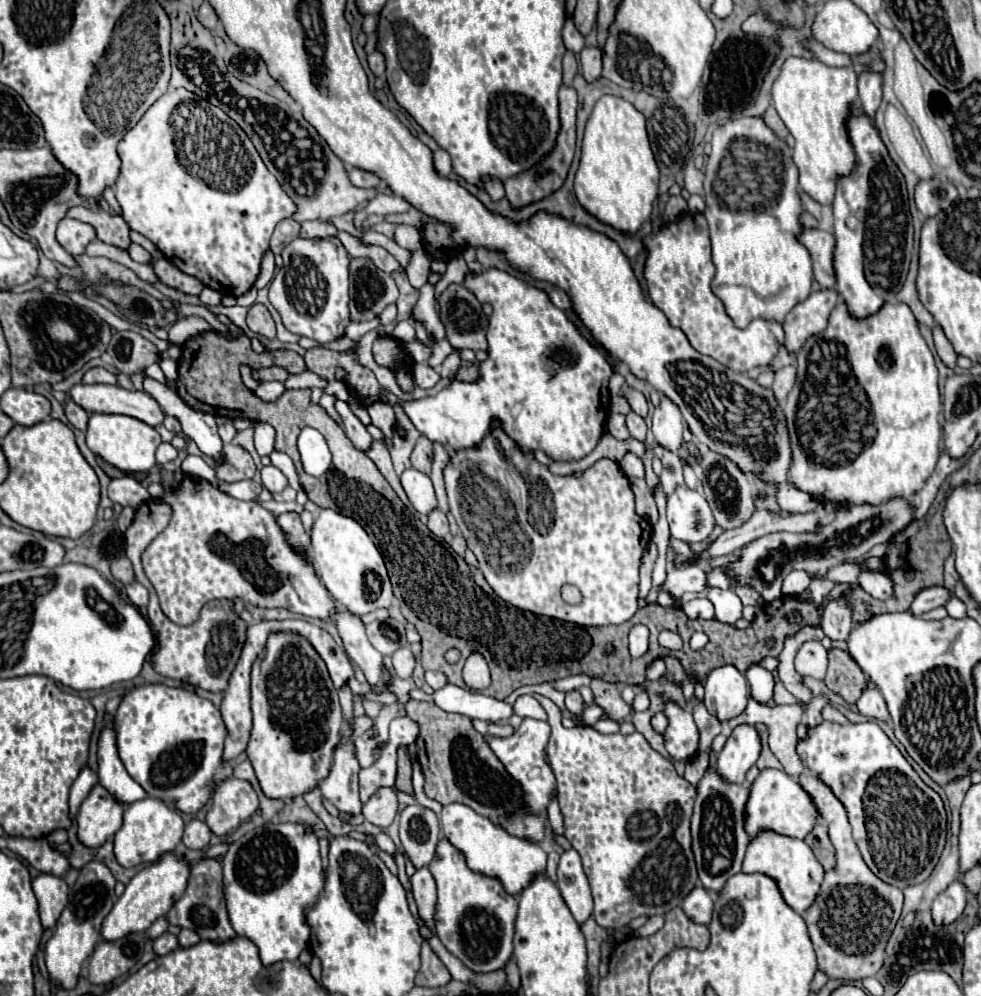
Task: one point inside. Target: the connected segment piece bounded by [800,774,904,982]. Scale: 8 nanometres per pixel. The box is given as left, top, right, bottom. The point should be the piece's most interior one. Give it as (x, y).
(850, 922)

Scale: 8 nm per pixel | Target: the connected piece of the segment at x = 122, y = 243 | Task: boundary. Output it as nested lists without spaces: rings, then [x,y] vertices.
[[[78,204],[78,206],[72,206],[68,208],[66,216],[70,218],[76,218],[76,220],[82,220],[82,222],[88,222],[96,228],[96,234],[102,242],[108,242],[108,244],[114,244],[114,246],[120,246],[120,248],[128,248],[130,244],[130,236],[128,236],[128,224],[124,222],[124,218],[116,216],[114,212],[100,212],[96,210],[94,206],[88,208],[88,204]]]

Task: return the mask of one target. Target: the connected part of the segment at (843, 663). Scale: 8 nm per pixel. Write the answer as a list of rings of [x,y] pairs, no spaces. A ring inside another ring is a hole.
[[[830,648],[828,650],[828,674],[826,674],[826,686],[842,696],[848,704],[856,704],[862,690],[868,686],[868,678],[858,668],[858,664],[852,660],[852,656],[846,650]]]

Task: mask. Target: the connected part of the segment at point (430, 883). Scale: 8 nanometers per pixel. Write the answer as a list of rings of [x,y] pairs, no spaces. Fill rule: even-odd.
[[[426,866],[418,868],[414,876],[410,878],[410,882],[412,882],[414,900],[418,904],[418,912],[422,920],[432,928],[434,926],[434,906],[436,906],[436,882]]]

